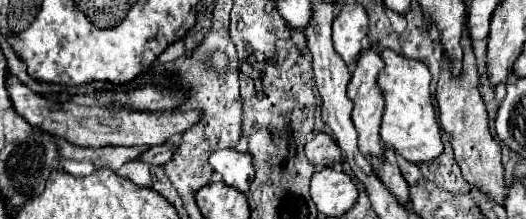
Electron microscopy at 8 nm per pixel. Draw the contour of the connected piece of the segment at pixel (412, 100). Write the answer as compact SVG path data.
M382 50L384 70L378 76L378 86L384 90L386 110L382 116L380 136L382 142L390 144L400 156L404 156L412 164L422 164L438 158L444 150L440 138L440 126L436 122L436 112L430 94L430 72L426 64L418 60L404 58L392 50Z

